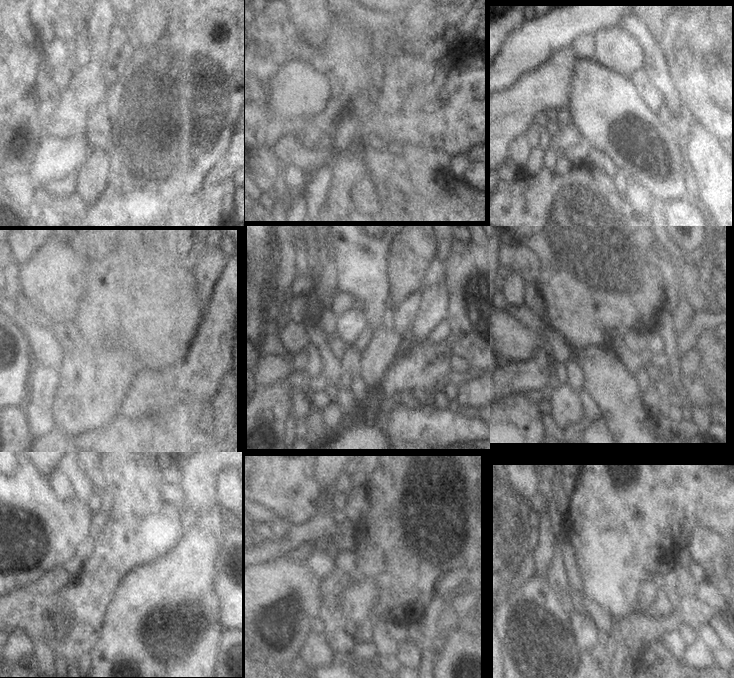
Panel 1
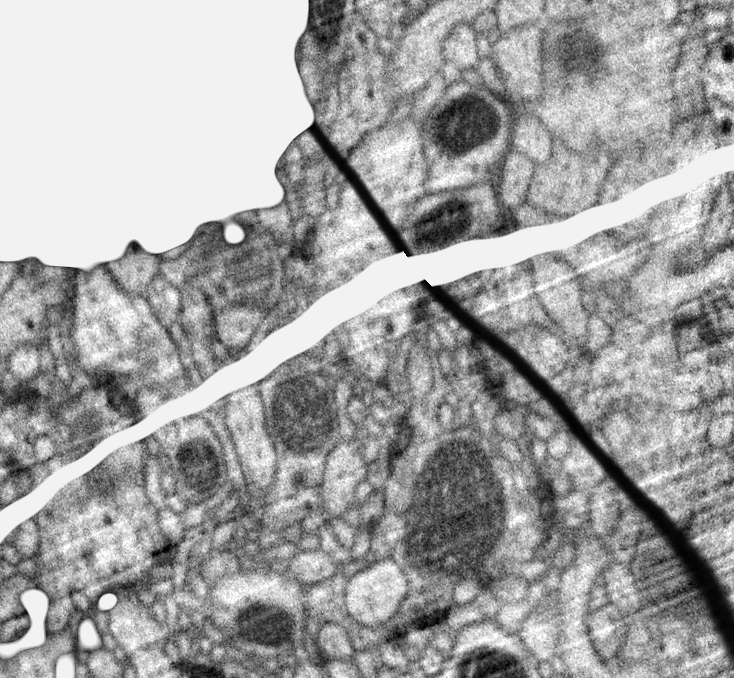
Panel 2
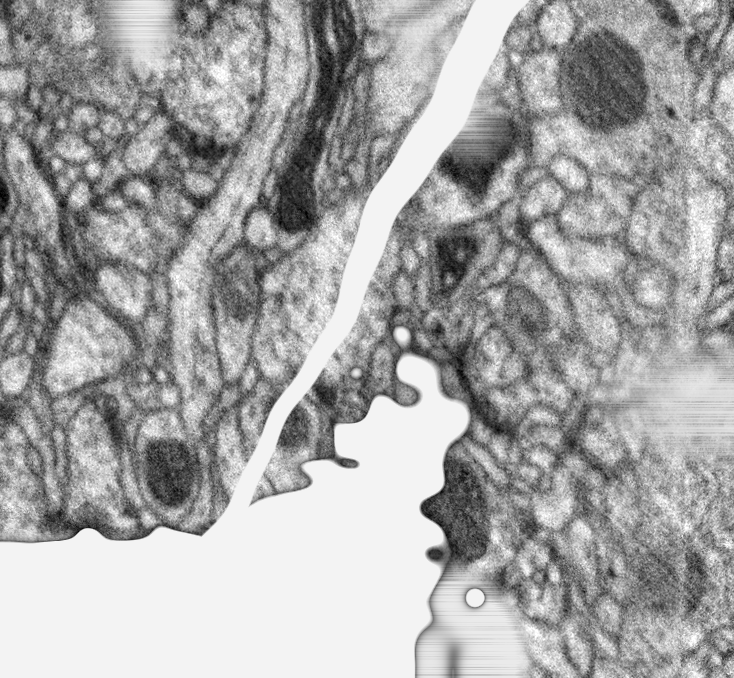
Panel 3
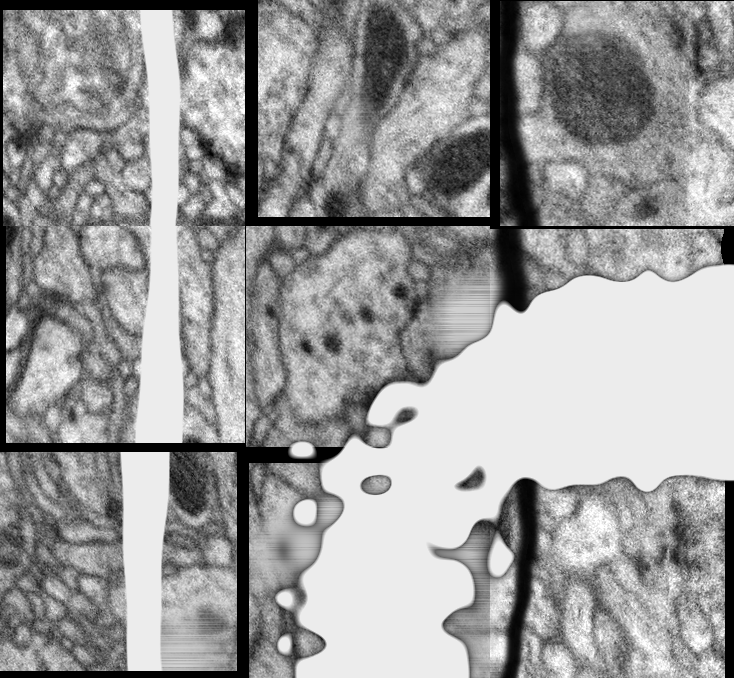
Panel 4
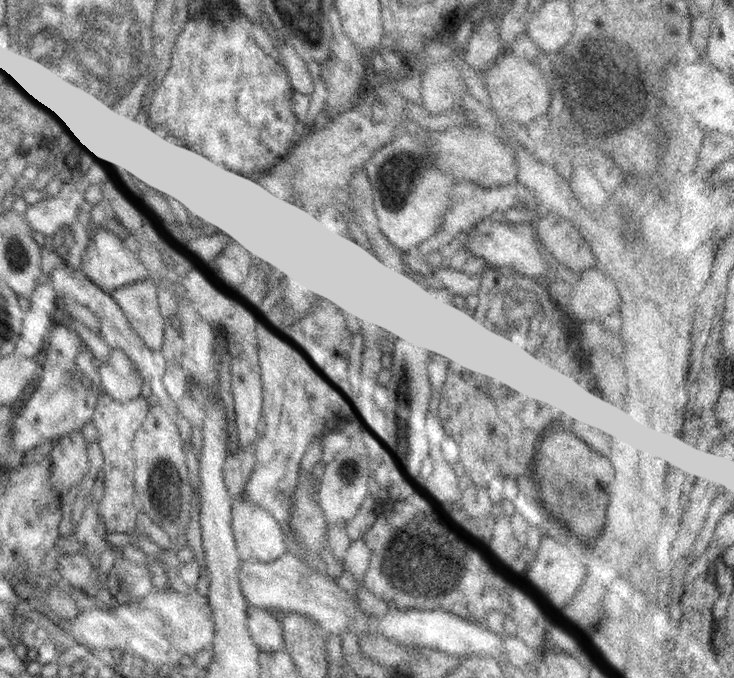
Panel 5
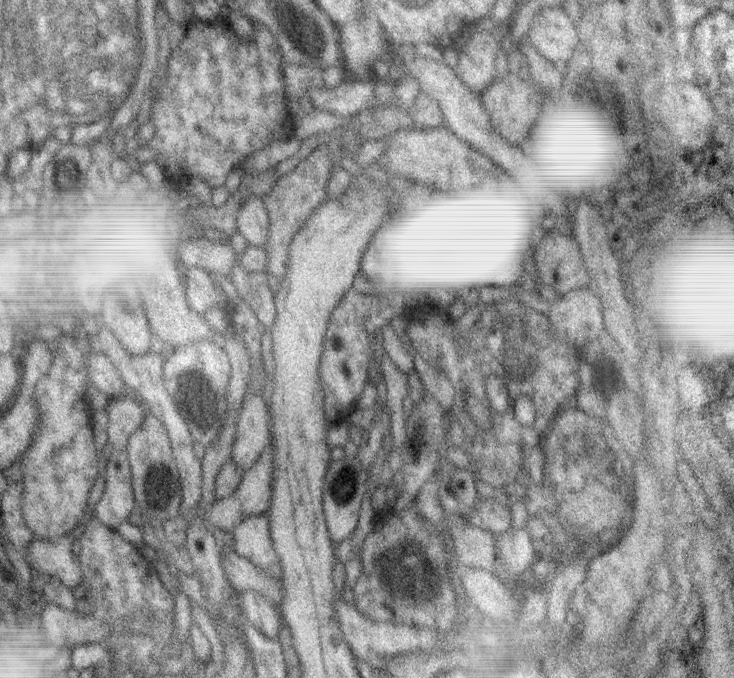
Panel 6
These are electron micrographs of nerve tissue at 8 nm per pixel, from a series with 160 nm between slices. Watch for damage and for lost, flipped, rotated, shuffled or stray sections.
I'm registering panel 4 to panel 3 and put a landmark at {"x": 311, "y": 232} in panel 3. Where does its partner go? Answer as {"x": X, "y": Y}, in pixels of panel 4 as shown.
{"x": 352, "y": 232}

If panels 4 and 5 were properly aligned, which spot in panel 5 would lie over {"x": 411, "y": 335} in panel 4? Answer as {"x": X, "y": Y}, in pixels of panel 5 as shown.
{"x": 348, "y": 373}

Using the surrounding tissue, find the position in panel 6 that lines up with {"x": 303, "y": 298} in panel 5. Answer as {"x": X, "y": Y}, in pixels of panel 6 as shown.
{"x": 327, "y": 261}

